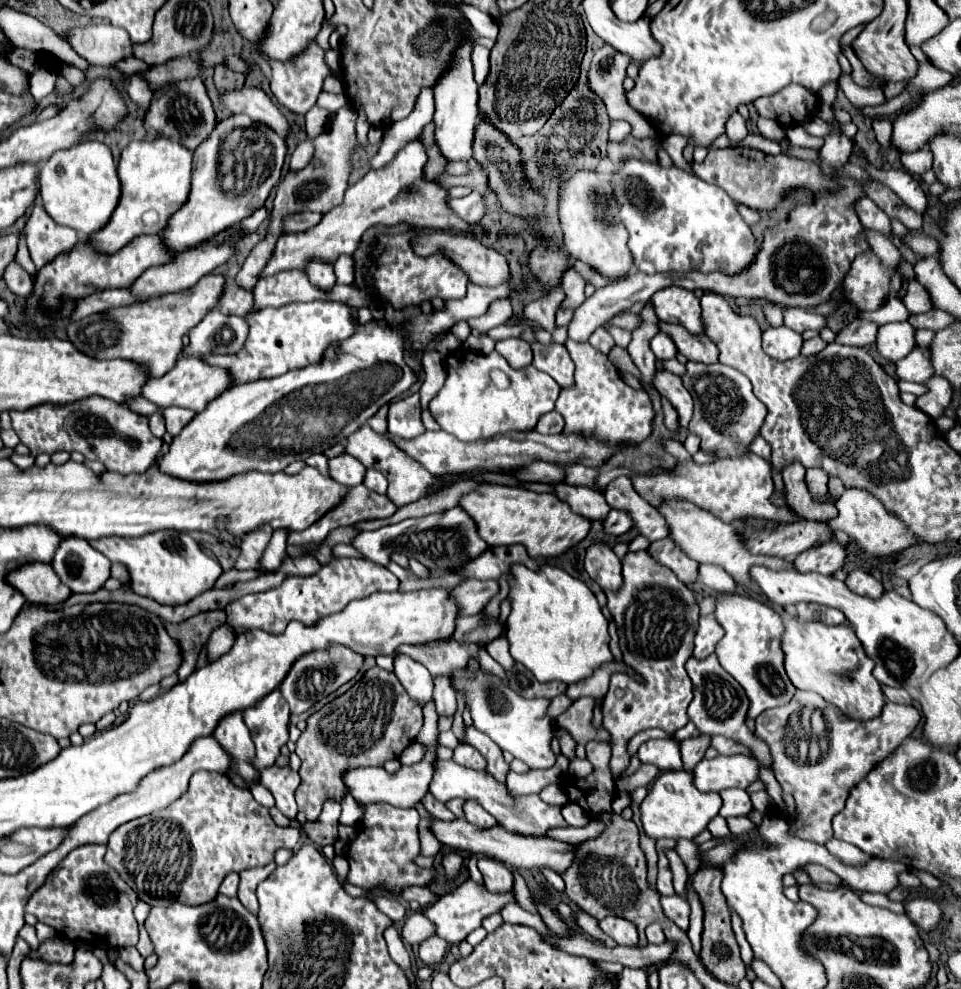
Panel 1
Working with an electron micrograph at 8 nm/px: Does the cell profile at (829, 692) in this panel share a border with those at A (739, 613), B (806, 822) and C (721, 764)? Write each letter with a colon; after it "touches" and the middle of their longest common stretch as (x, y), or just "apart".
A: touches (783, 657)
B: touches (838, 707)
C: apart

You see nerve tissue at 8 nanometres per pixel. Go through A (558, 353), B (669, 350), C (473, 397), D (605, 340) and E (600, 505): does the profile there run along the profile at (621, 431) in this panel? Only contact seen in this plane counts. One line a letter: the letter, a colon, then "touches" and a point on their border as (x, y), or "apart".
A: touches (573, 364)
B: apart
C: touches (557, 399)
D: touches (597, 349)
E: apart

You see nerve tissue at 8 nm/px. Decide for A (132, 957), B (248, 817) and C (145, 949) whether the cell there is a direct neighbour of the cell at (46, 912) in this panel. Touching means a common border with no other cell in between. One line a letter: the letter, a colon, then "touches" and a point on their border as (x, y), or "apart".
A: touches (127, 946)
B: touches (119, 873)
C: touches (138, 935)

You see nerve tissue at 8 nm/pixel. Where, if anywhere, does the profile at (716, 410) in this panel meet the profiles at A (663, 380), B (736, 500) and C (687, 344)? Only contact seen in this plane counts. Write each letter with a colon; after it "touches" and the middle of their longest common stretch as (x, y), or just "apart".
A: touches (692, 399)
B: touches (733, 455)
C: touches (702, 362)

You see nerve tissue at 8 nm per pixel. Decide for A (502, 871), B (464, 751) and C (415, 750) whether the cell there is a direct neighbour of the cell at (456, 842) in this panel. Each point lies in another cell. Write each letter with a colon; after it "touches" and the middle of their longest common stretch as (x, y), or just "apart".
A: touches (499, 861)
B: apart
C: apart

